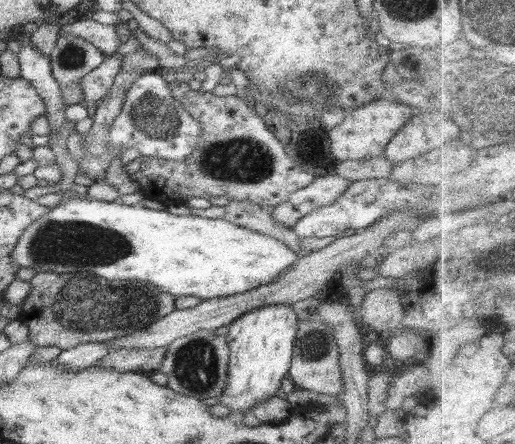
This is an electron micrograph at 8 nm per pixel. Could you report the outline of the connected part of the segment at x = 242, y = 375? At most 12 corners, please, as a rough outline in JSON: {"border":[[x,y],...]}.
{"border":[[290,304],[230,323],[218,403],[240,420],[270,401],[291,366],[300,322]]}

